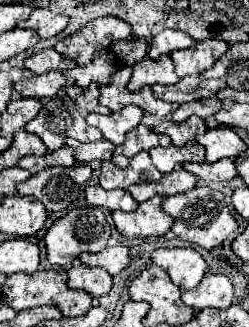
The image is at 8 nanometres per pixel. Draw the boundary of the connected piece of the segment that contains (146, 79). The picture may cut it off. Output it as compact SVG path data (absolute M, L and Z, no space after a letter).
M145 56L141 62L133 66L133 76L127 84L131 92L139 92L143 86L153 84L175 84L179 76L175 74L175 64L169 56L161 56L159 60L151 60Z

